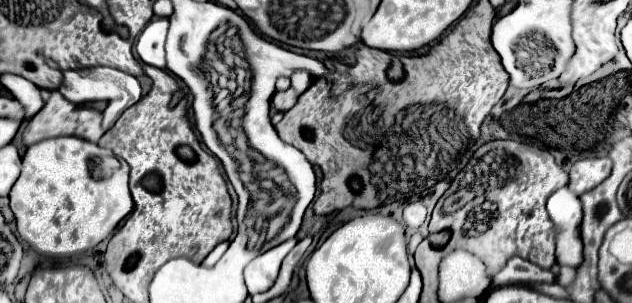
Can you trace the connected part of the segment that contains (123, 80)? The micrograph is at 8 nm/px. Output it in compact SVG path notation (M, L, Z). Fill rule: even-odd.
M82 69L82 71L68 71L64 73L64 83L58 89L68 101L82 105L82 103L90 103L90 101L108 101L110 105L104 111L104 129L110 129L116 119L120 117L120 113L126 111L126 107L134 105L140 97L142 97L142 89L140 89L140 81L120 69Z

